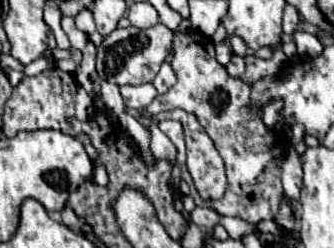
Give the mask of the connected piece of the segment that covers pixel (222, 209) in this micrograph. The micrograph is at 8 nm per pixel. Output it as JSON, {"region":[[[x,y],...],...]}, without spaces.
{"region":[[[195,30],[179,32],[175,36],[171,66],[175,70],[177,84],[167,94],[159,94],[147,106],[147,112],[183,108],[185,112],[197,114],[199,122],[205,126],[205,132],[225,162],[227,190],[223,198],[209,202],[197,200],[197,204],[213,208],[221,216],[239,216],[251,224],[257,224],[259,220],[273,220],[283,196],[281,162],[285,160],[285,154],[277,146],[277,134],[265,128],[261,110],[249,106],[249,84],[229,76],[227,70],[215,60],[211,38],[199,36]]]}

